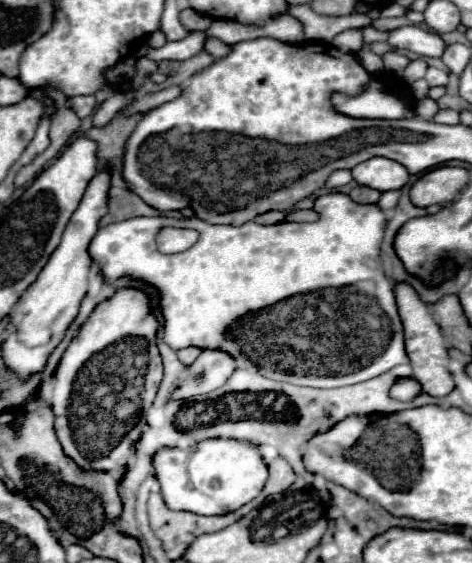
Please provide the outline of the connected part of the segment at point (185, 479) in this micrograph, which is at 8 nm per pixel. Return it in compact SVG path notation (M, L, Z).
M225 438L203 440L187 450L159 448L153 466L167 508L201 516L223 516L239 510L243 504L255 500L267 482L267 466L257 448L247 442Z

